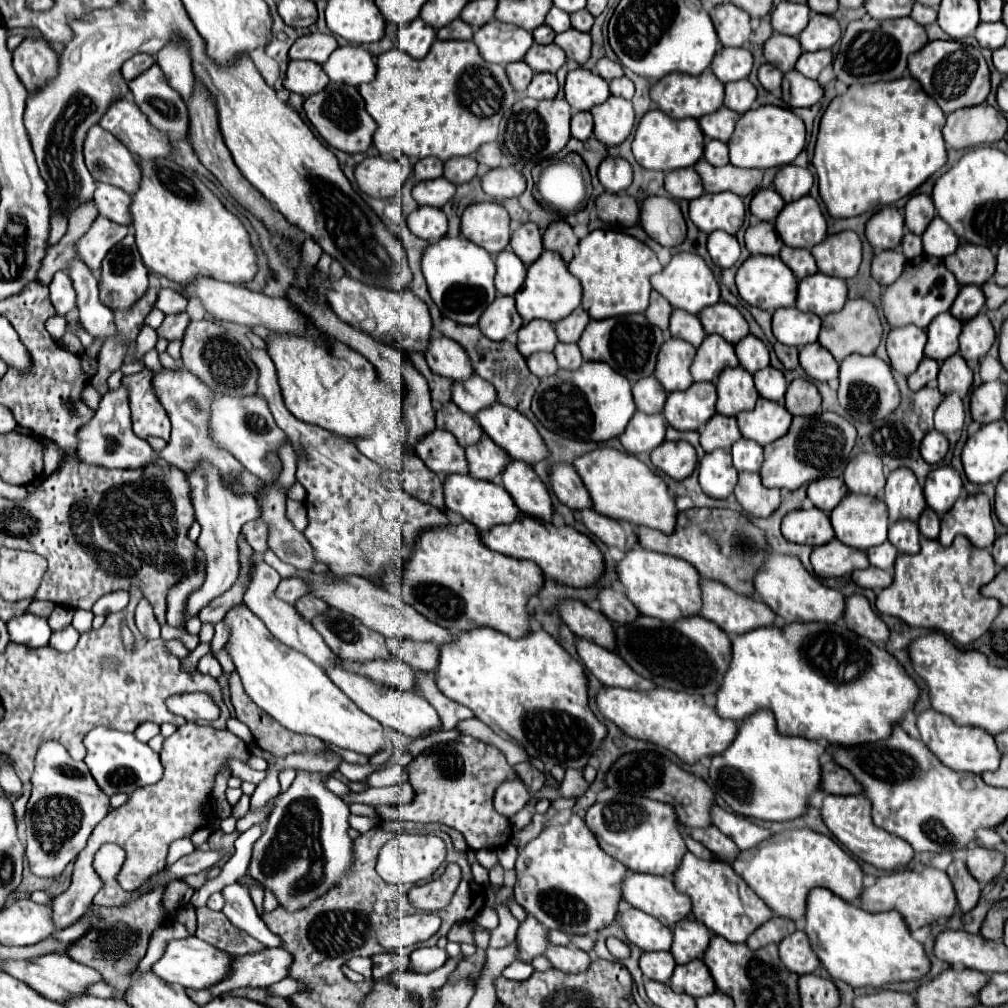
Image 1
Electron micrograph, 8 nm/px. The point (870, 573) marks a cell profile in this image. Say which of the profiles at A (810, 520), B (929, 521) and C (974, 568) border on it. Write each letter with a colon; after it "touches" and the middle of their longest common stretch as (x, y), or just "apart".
A: apart
B: apart
C: touches (889, 584)

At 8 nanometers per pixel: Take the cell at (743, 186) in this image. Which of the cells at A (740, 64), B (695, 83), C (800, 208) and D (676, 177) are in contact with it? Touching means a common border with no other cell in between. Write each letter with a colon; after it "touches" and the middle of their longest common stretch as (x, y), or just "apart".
A: apart
B: apart
C: apart
D: touches (700, 179)

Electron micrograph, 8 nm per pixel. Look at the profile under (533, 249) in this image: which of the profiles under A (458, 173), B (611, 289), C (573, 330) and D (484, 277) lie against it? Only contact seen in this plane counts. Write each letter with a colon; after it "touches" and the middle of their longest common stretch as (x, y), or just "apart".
A: apart
B: apart
C: apart
D: apart

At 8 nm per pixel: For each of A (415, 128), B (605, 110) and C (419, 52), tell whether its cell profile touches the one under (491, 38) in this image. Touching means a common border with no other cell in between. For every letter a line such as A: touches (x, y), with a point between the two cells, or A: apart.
A: touches (482, 56)
B: apart
C: apart

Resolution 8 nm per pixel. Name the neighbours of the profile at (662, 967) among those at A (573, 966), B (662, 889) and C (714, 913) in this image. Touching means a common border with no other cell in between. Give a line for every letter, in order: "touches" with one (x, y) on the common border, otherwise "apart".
A: apart
B: apart
C: apart

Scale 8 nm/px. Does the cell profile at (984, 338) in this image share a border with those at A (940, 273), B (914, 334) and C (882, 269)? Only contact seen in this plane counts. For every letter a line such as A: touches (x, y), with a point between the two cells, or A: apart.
A: apart
B: apart
C: apart

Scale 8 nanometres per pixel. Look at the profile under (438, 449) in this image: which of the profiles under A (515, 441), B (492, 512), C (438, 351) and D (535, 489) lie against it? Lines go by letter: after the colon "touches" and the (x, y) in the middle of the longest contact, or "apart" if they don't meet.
A: apart
B: touches (454, 473)
C: apart
D: apart

